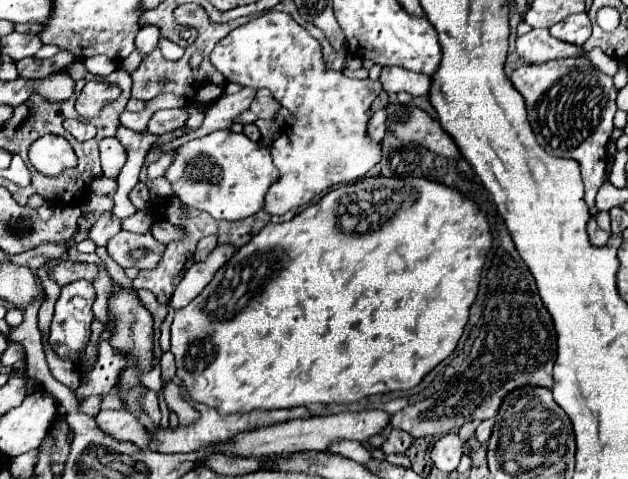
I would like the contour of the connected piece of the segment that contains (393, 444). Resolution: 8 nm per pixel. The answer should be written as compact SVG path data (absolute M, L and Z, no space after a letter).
M392 430L388 440L382 444L382 452L384 454L404 454L412 442L414 442L414 436L410 436L408 432Z

